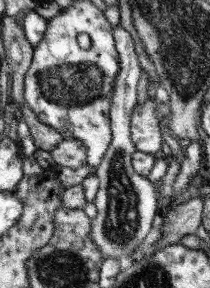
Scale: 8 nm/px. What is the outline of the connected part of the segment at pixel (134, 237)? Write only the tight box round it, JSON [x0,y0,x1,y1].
[91,23,157,261]

